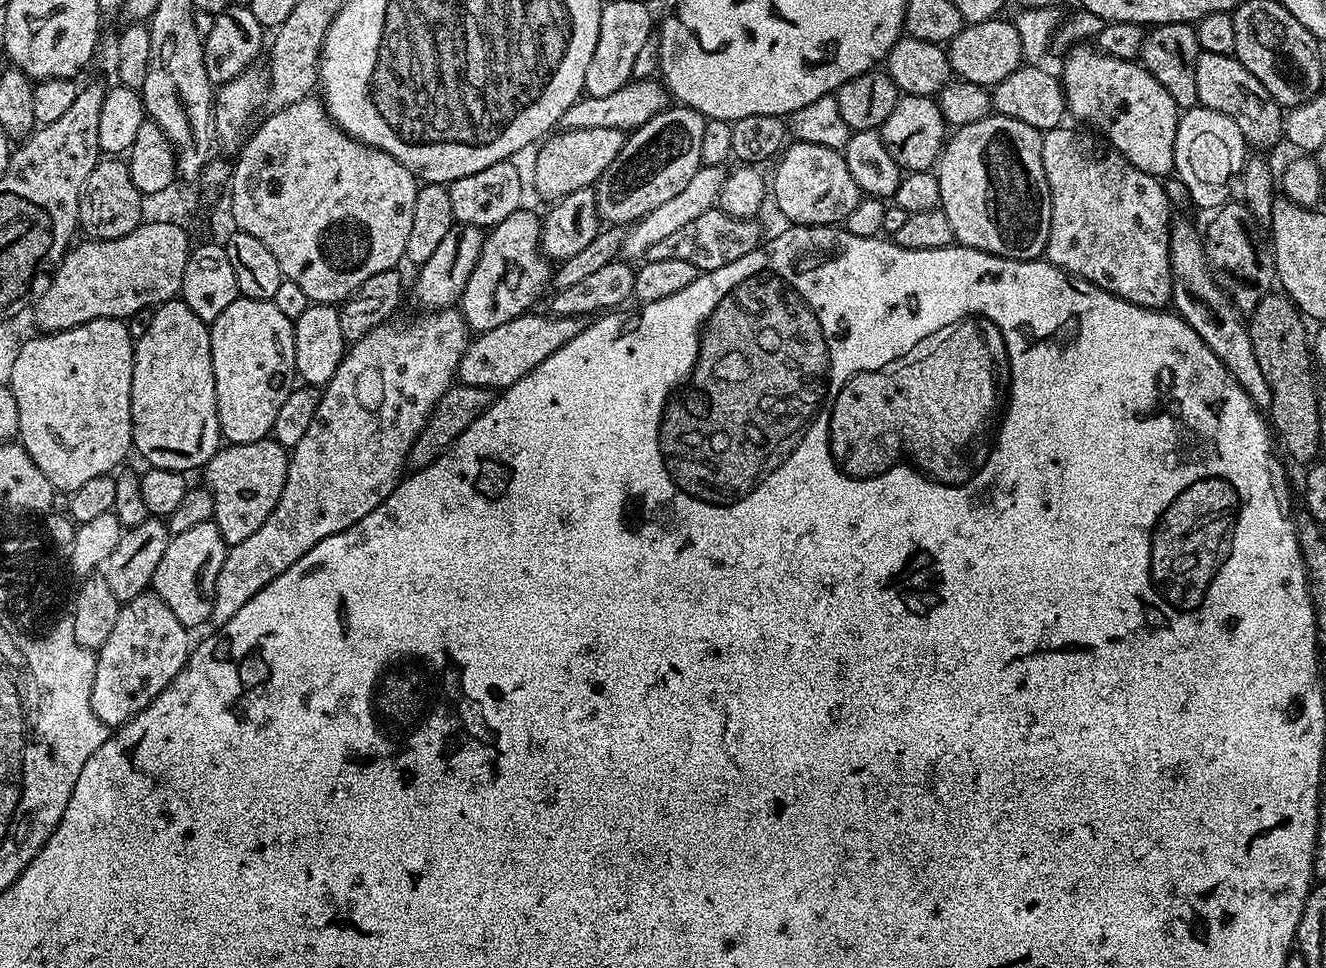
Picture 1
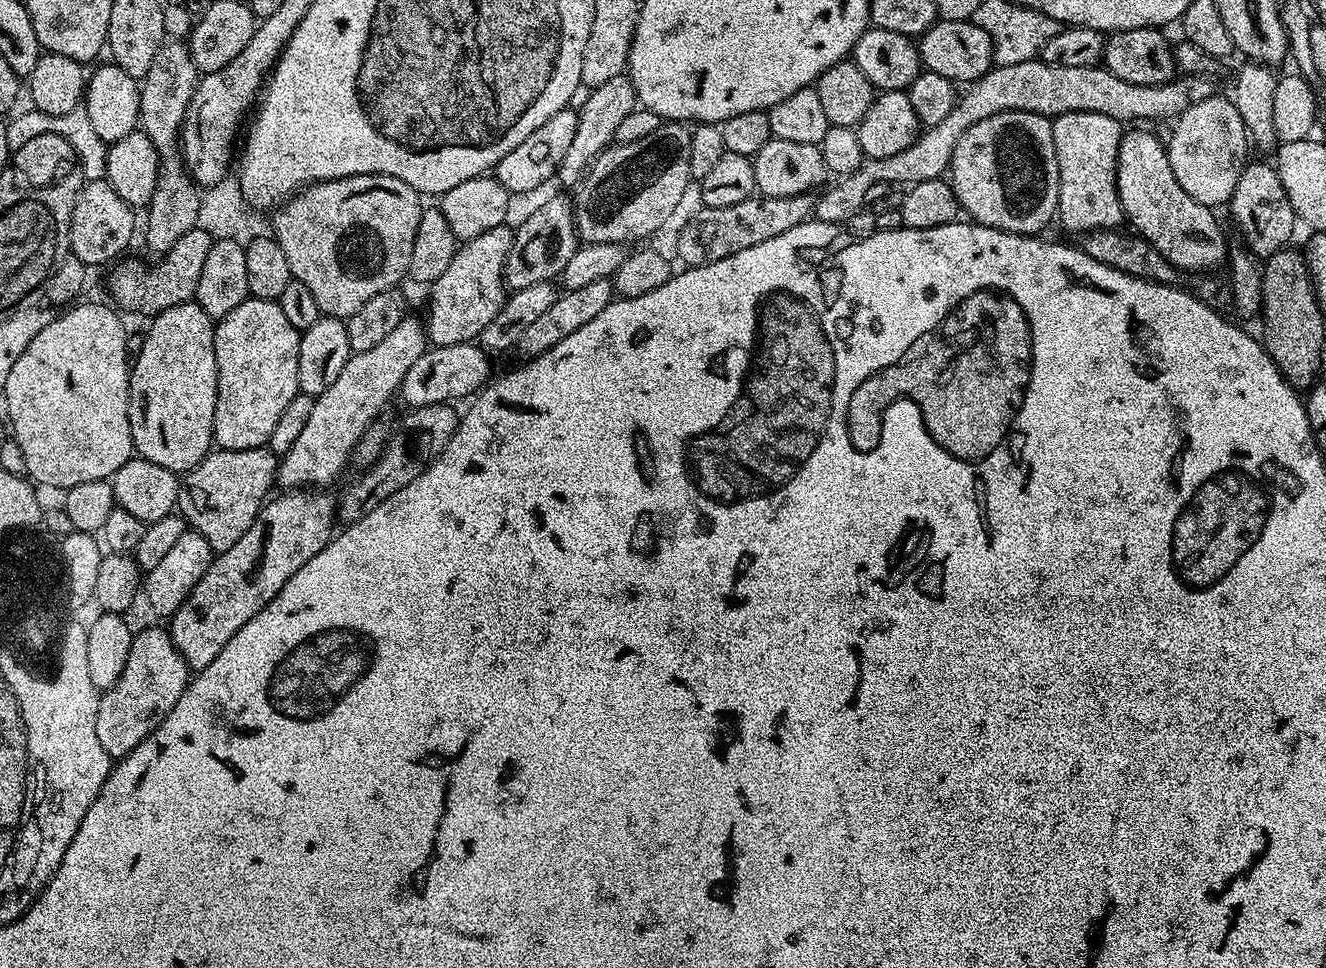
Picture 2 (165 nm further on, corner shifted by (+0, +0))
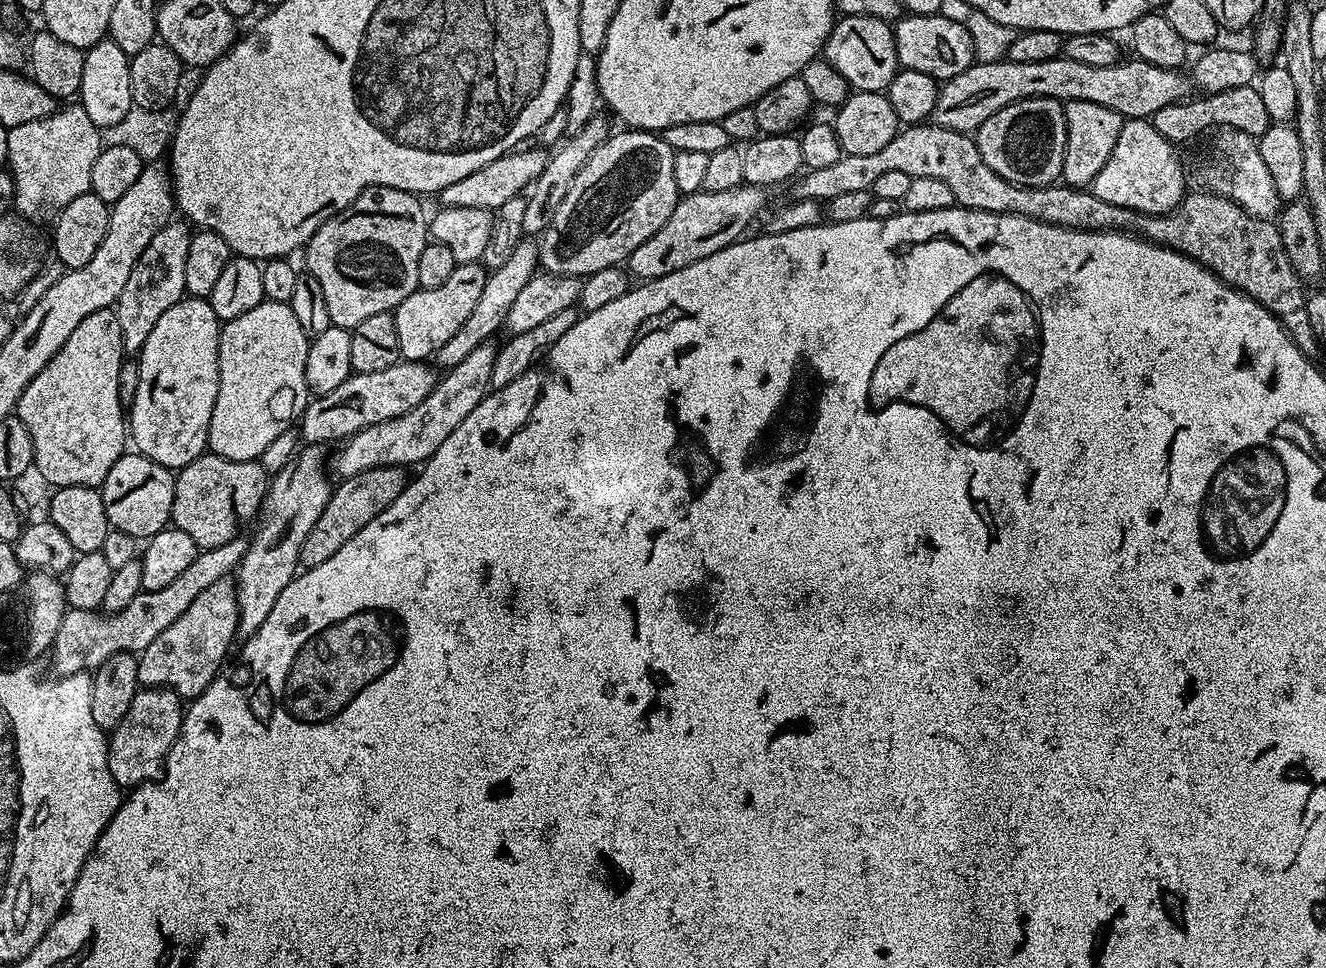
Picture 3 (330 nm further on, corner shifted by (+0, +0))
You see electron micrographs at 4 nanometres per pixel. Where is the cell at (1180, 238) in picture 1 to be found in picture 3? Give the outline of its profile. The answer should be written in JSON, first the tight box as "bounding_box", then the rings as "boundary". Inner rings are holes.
{"bounding_box":[1090,119,1186,216],"boundary":[[[1125,119],[1122,130],[1118,134],[1118,142],[1114,142],[1114,154],[1106,158],[1106,166],[1102,166],[1102,170],[1098,170],[1098,174],[1092,179],[1090,191],[1098,198],[1102,198],[1102,202],[1110,202],[1114,206],[1138,210],[1151,216],[1165,216],[1183,204],[1186,195],[1184,164],[1180,161],[1176,150],[1178,150],[1177,145],[1163,137],[1155,129],[1151,119]]]}

